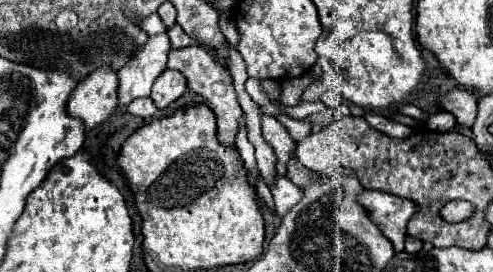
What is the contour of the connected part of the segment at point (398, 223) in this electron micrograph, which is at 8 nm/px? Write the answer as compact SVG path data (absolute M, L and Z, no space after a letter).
M363 190L357 200L359 206L367 208L369 218L377 222L379 230L389 238L389 242L393 242L393 250L397 254L403 252L405 226L409 218L417 212L415 202L385 192L375 192L375 190Z

